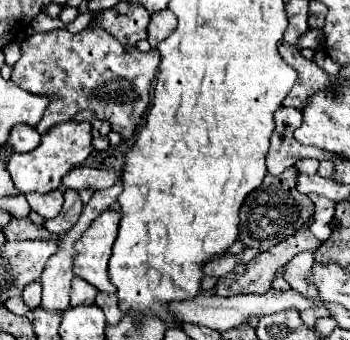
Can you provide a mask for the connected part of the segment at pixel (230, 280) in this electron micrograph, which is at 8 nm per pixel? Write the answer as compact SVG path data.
M300 229L298 235L288 237L286 241L270 247L268 251L252 259L246 265L248 271L244 275L228 273L220 277L214 291L220 297L230 297L230 295L240 295L240 293L254 293L254 295L268 293L276 269L286 265L294 255L308 251L308 249L316 249L316 247L320 247L320 241L310 233L310 229Z

